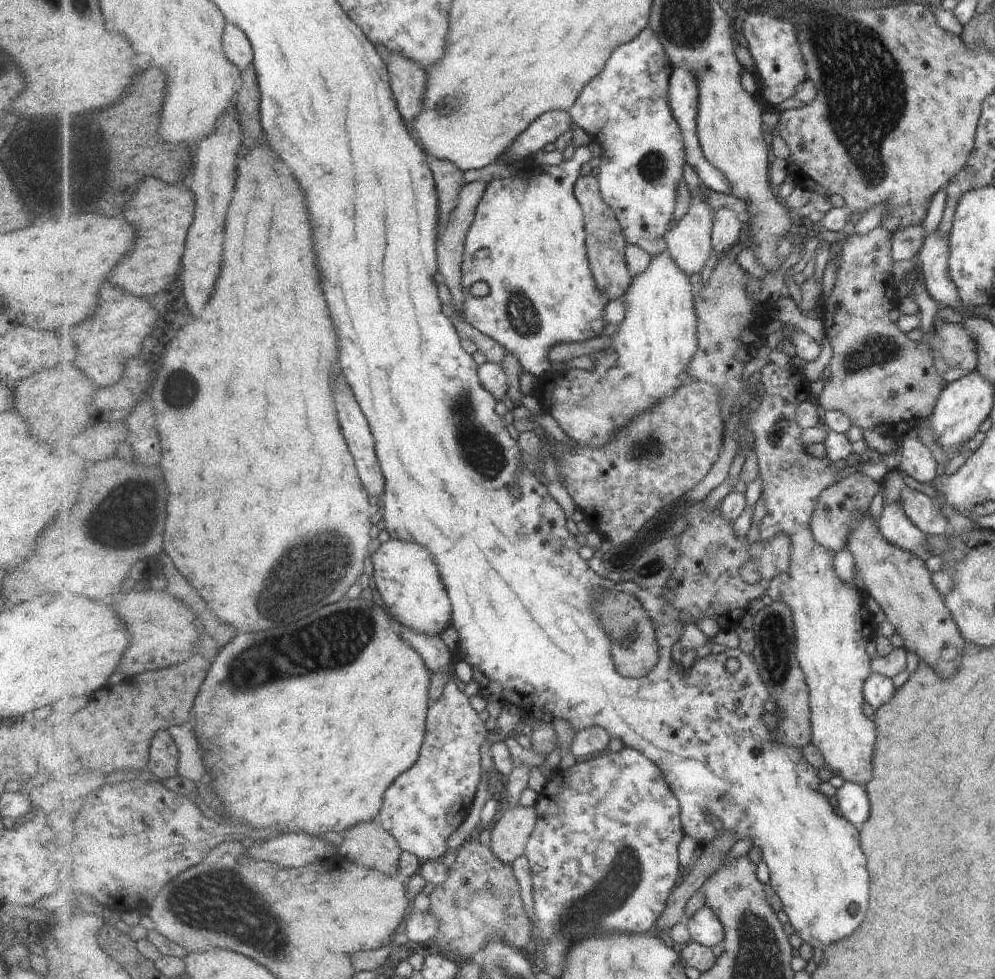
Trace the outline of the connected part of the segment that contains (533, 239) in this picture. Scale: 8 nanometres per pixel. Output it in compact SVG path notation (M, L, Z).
M582 145L575 149L572 158L569 161L563 161L558 165L544 165L537 166L533 170L521 170L527 173L528 177L525 178L512 178L512 179L496 179L487 185L487 190L481 199L481 202L476 208L476 215L471 228L469 229L466 238L466 249L464 252L462 262L462 281L464 289L468 294L469 288L479 281L486 282L490 291L485 297L475 297L473 294L466 296L466 303L464 304L464 315L466 320L471 326L477 328L481 333L491 337L497 341L506 353L511 353L518 362L523 366L523 370L533 374L535 377L544 377L549 370L551 370L551 362L549 361L549 350L555 344L561 342L583 342L589 338L595 338L605 332L605 306L610 298L598 287L596 283L594 272L590 265L590 256L588 255L588 248L586 243L587 233L585 231L585 215L582 209L582 204L575 196L575 185L577 179L581 176L581 166L585 162L589 162L593 158L591 148L587 145Z

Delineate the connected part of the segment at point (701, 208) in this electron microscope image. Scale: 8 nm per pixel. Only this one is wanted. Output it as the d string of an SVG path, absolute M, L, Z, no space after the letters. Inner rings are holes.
M700 191L691 194L692 205L687 216L665 235L675 264L689 275L701 274L709 264L716 219L706 197Z

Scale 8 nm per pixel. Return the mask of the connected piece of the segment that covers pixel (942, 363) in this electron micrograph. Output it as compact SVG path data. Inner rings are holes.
M934 323L931 330L932 336L927 340L930 346L930 355L935 372L946 382L950 383L973 372L976 363L974 341L964 331L959 323Z

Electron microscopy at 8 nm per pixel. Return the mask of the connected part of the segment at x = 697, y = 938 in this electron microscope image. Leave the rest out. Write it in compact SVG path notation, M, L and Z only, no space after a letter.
M709 905L695 913L686 925L691 931L692 940L703 946L713 948L725 940L726 928Z

